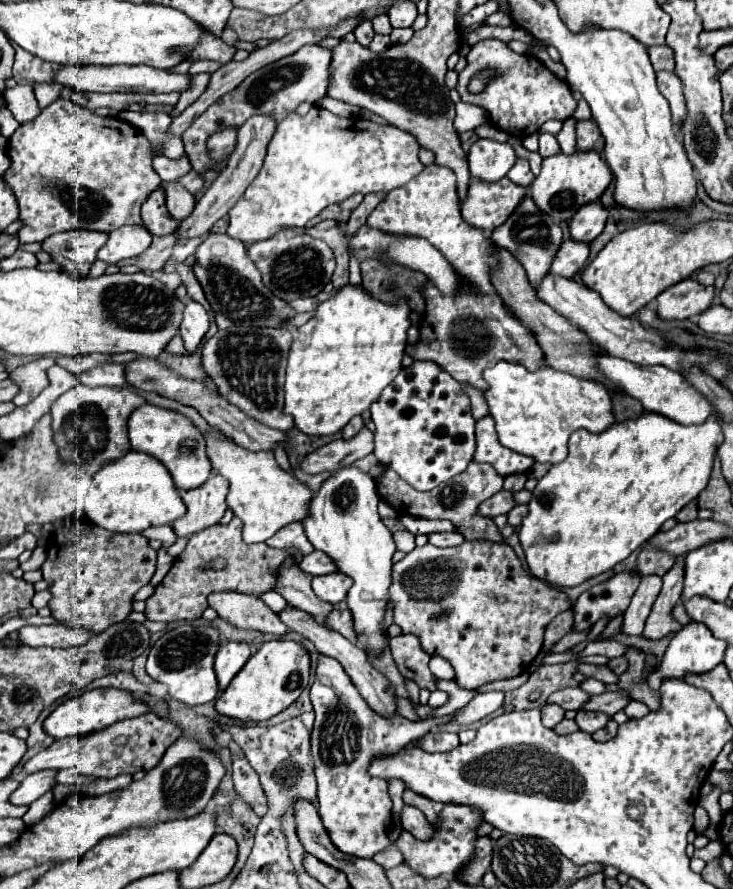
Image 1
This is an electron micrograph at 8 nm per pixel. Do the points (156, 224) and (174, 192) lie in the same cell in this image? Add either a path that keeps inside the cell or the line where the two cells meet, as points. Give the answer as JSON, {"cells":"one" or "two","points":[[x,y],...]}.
{"cells":"two","points":[[160,189],[163,189],[164,205],[167,207],[168,213],[173,218],[175,218],[175,220],[181,222]]}

